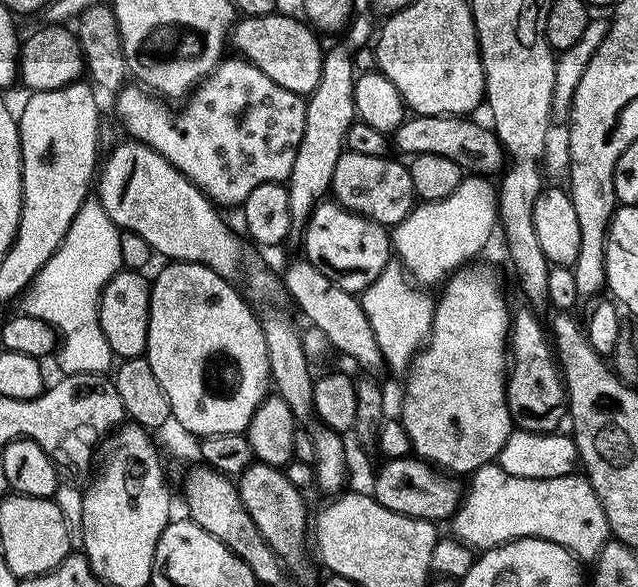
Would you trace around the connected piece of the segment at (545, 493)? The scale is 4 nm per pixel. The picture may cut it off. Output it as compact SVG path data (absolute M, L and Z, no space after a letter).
M491 465L475 471L472 482L474 484L471 485L470 491L468 487L462 505L452 520L455 531L453 534L471 549L485 553L506 543L515 543L518 539L543 539L568 549L577 555L579 560L586 561L589 555L590 558L597 557L607 543L611 542L611 532L606 529L602 529L598 539L594 539L594 515L604 516L604 505L596 493L593 482L581 474L575 473L555 479L517 479L507 473L501 465Z

